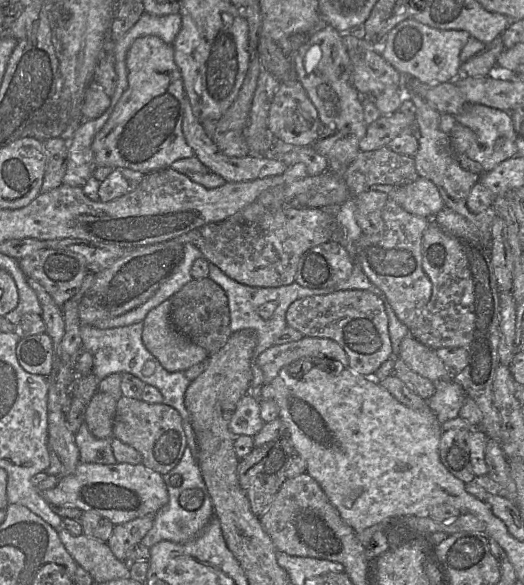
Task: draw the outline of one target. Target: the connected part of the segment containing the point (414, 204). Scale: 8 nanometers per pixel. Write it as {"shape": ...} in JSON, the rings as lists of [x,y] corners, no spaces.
{"shape":[[[421,177],[413,183],[396,187],[388,195],[405,211],[428,219],[445,207],[436,185]]]}

